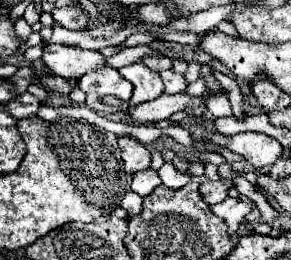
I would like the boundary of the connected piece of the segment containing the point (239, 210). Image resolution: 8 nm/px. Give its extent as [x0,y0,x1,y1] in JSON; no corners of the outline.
[211,197,251,235]

